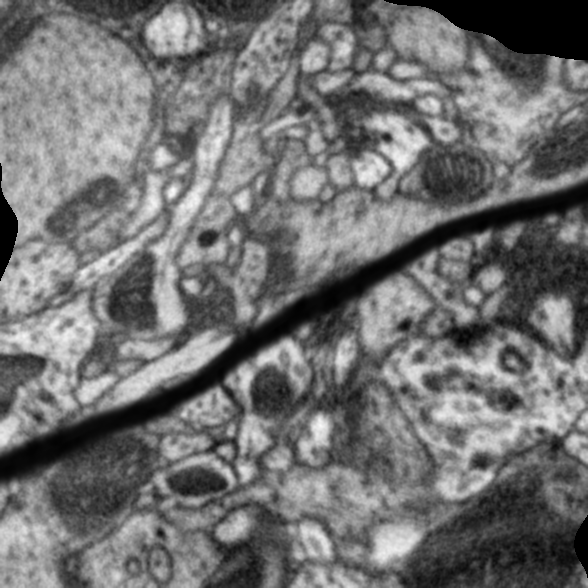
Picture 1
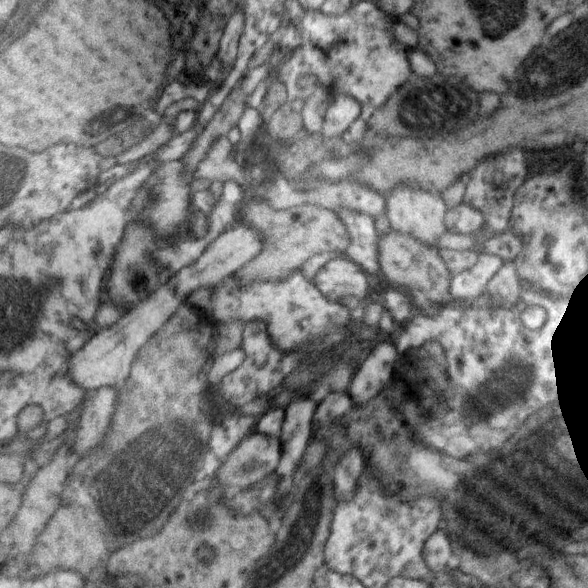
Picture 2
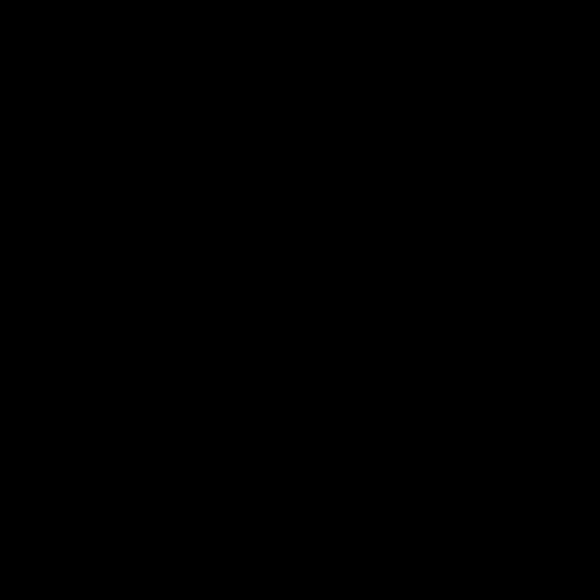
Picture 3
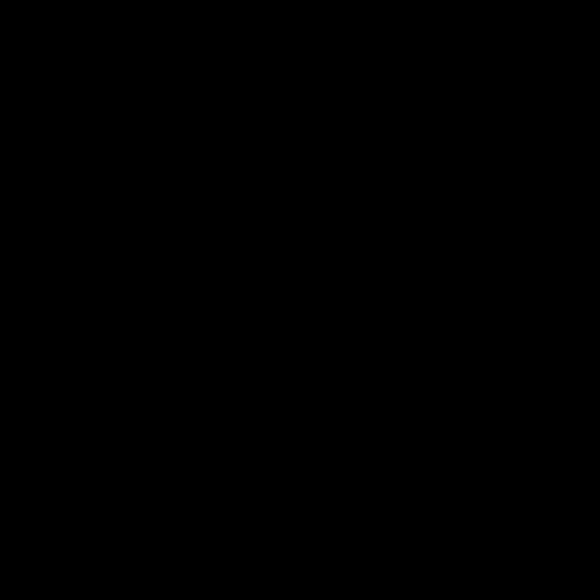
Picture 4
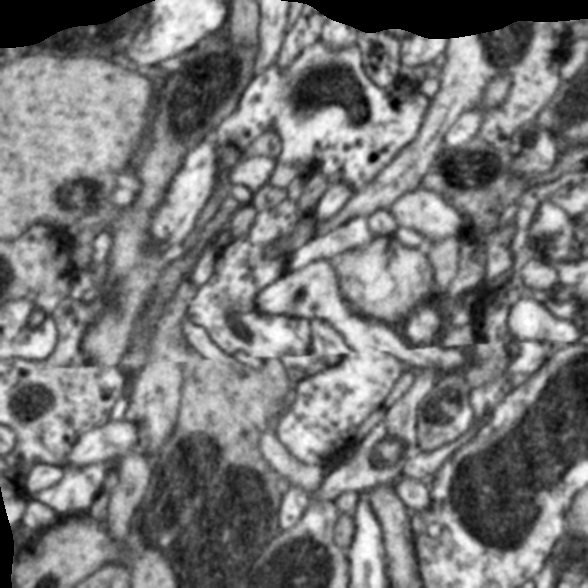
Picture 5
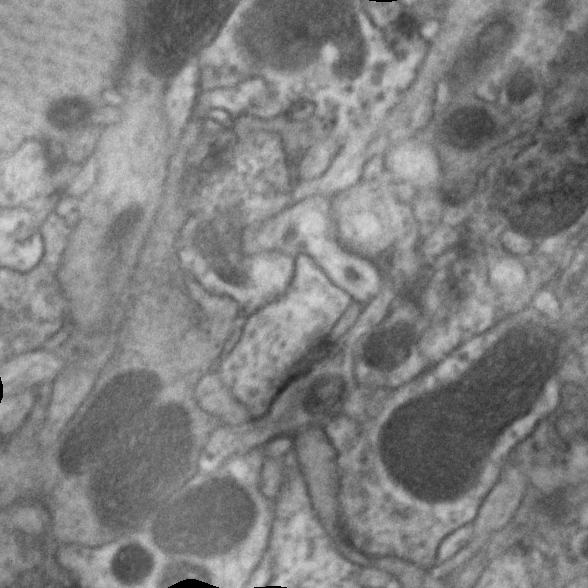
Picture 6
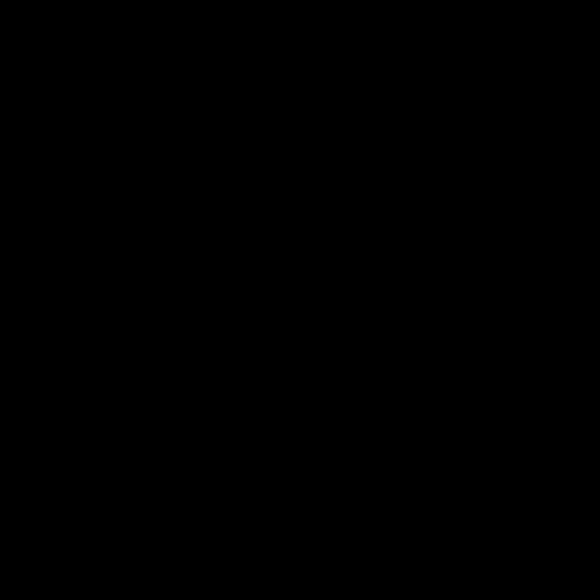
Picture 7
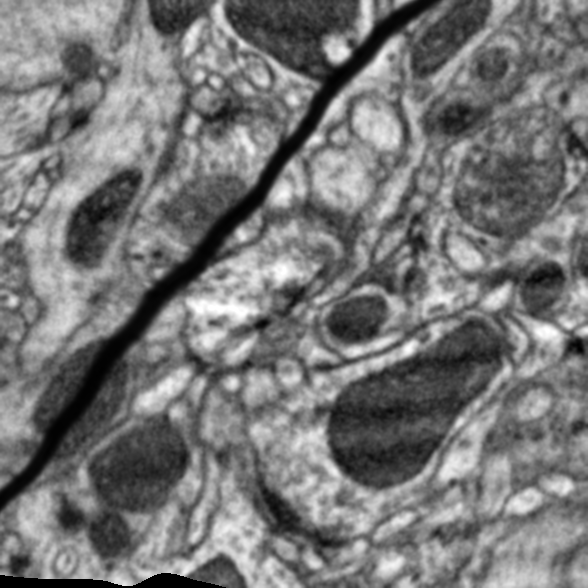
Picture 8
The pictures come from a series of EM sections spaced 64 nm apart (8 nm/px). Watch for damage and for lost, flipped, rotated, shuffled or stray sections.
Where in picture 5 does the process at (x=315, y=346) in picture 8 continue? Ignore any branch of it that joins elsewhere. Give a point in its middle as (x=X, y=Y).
(x=418, y=467)

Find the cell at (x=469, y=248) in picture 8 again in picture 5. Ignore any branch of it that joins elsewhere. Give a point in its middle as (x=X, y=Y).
(x=531, y=321)

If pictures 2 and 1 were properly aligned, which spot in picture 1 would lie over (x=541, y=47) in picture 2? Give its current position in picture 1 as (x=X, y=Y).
(x=558, y=129)

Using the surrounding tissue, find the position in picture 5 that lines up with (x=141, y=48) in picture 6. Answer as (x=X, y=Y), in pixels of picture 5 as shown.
(x=155, y=127)

